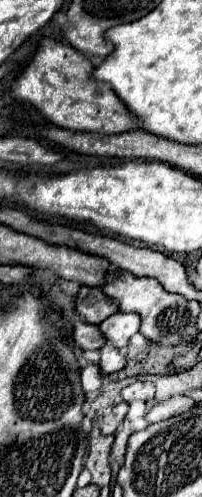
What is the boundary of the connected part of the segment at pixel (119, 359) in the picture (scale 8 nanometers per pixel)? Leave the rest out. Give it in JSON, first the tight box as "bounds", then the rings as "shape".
{"bounds":[99,342,127,374],"shape":[[[107,342],[99,352],[101,352],[99,368],[101,368],[103,374],[113,374],[113,372],[119,372],[121,368],[125,368],[127,358],[125,358],[125,354],[121,354],[121,350],[115,348],[113,344]]]}

